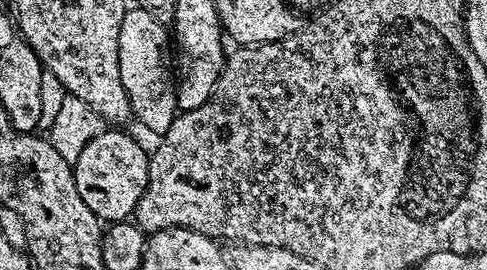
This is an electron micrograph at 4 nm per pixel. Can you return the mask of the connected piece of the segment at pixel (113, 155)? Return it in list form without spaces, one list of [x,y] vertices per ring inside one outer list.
[[[123,128],[100,129],[99,133],[93,136],[93,140],[89,140],[89,144],[85,144],[85,148],[81,148],[81,154],[77,156],[77,160],[73,164],[75,183],[77,192],[81,192],[81,200],[85,200],[85,204],[89,204],[92,212],[104,223],[110,224],[130,219],[147,187],[148,157],[148,151],[146,149],[143,151],[142,144],[137,139],[130,138]]]

